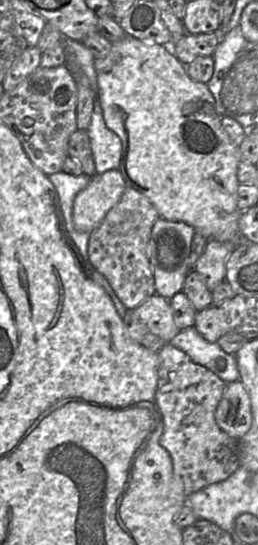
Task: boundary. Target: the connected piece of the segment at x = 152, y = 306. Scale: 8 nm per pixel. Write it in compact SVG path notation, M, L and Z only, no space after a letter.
M155 293L133 311L148 330L165 343L169 343L179 332L169 300L163 296Z

